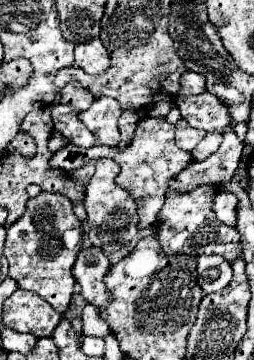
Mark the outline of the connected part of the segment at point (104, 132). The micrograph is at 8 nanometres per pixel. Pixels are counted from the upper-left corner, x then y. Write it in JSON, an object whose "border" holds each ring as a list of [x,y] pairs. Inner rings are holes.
{"border":[[[100,97],[92,103],[92,107],[88,107],[86,111],[80,111],[78,117],[88,127],[88,131],[96,135],[98,145],[114,147],[120,139],[120,131],[116,125],[120,113],[122,113],[122,107],[116,103],[116,99]]]}

